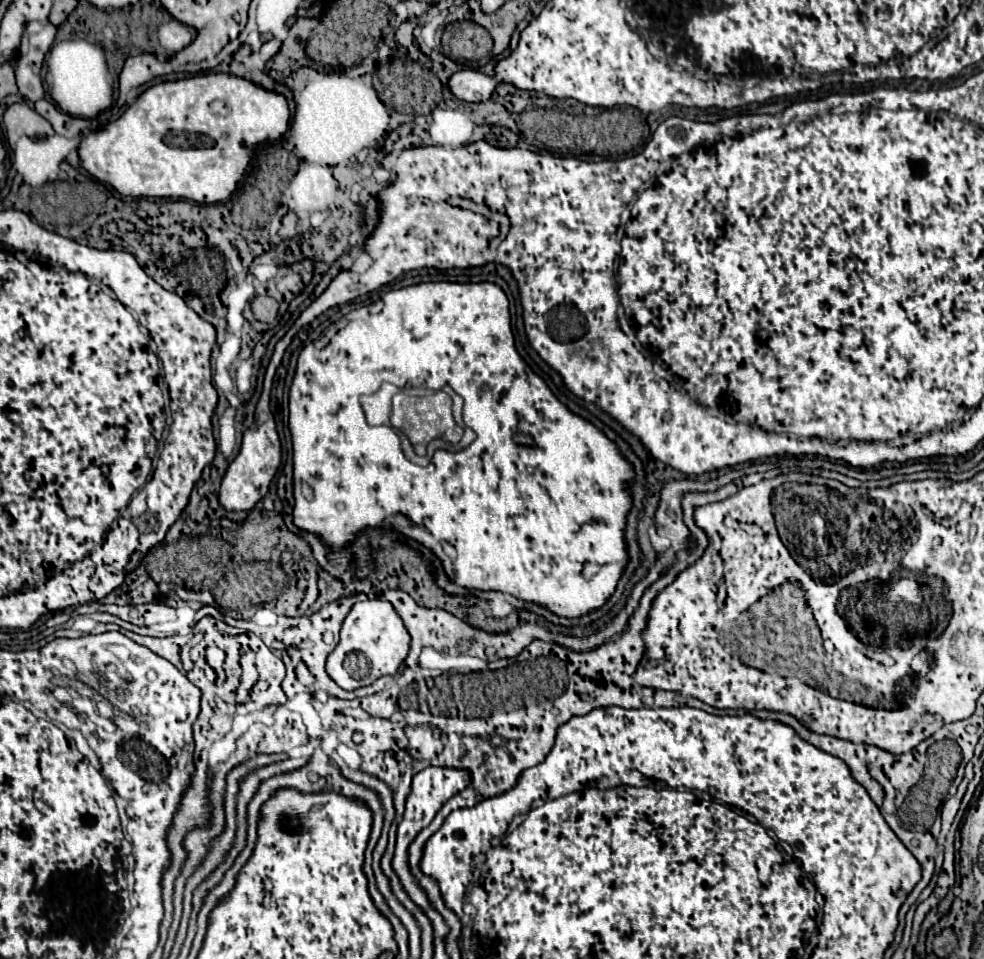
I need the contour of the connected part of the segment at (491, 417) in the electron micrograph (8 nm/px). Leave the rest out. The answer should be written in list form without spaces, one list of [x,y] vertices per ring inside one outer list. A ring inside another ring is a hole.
[[[430,281],[430,283],[418,283],[418,285],[408,285],[402,289],[392,289],[380,297],[380,301],[358,307],[344,315],[340,321],[328,327],[328,341],[322,335],[318,341],[310,343],[308,347],[302,349],[299,354],[294,373],[294,381],[290,387],[290,435],[292,435],[292,453],[294,453],[294,473],[292,473],[292,485],[294,485],[294,517],[304,515],[304,505],[306,517],[328,517],[328,563],[340,567],[354,563],[354,553],[350,551],[356,537],[364,531],[364,527],[384,527],[384,529],[394,529],[400,535],[414,539],[428,547],[444,567],[444,573],[456,583],[466,589],[478,589],[478,591],[502,591],[512,597],[518,597],[526,603],[536,603],[542,605],[544,609],[552,611],[558,617],[582,617],[588,615],[596,609],[600,609],[612,595],[614,589],[624,573],[626,561],[620,557],[620,549],[626,549],[626,515],[632,509],[632,491],[630,487],[634,485],[634,465],[618,451],[618,445],[610,441],[596,425],[590,421],[582,419],[580,415],[572,413],[564,403],[556,399],[556,395],[548,389],[544,379],[540,379],[518,355],[514,347],[514,335],[510,327],[510,309],[508,309],[508,297],[504,291],[490,281],[484,283],[456,283],[456,281]],[[384,381],[394,383],[396,387],[412,387],[418,383],[418,387],[424,389],[442,389],[444,385],[450,385],[462,399],[464,399],[464,423],[476,431],[476,441],[468,445],[466,449],[452,451],[452,449],[438,449],[430,463],[426,467],[414,465],[406,459],[400,437],[392,427],[380,425],[380,427],[370,427],[364,417],[364,411],[360,407],[360,395],[362,393],[374,393],[380,389]],[[304,485],[312,487],[314,497],[304,495]],[[442,543],[448,543],[456,549],[456,561],[452,561],[446,553]]]

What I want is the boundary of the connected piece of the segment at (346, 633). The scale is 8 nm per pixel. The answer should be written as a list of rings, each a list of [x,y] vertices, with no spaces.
[[[372,599],[360,601],[346,615],[340,629],[340,643],[328,655],[326,671],[330,679],[344,691],[354,691],[358,687],[370,685],[384,675],[396,675],[396,669],[404,661],[410,645],[410,635],[388,601]]]

